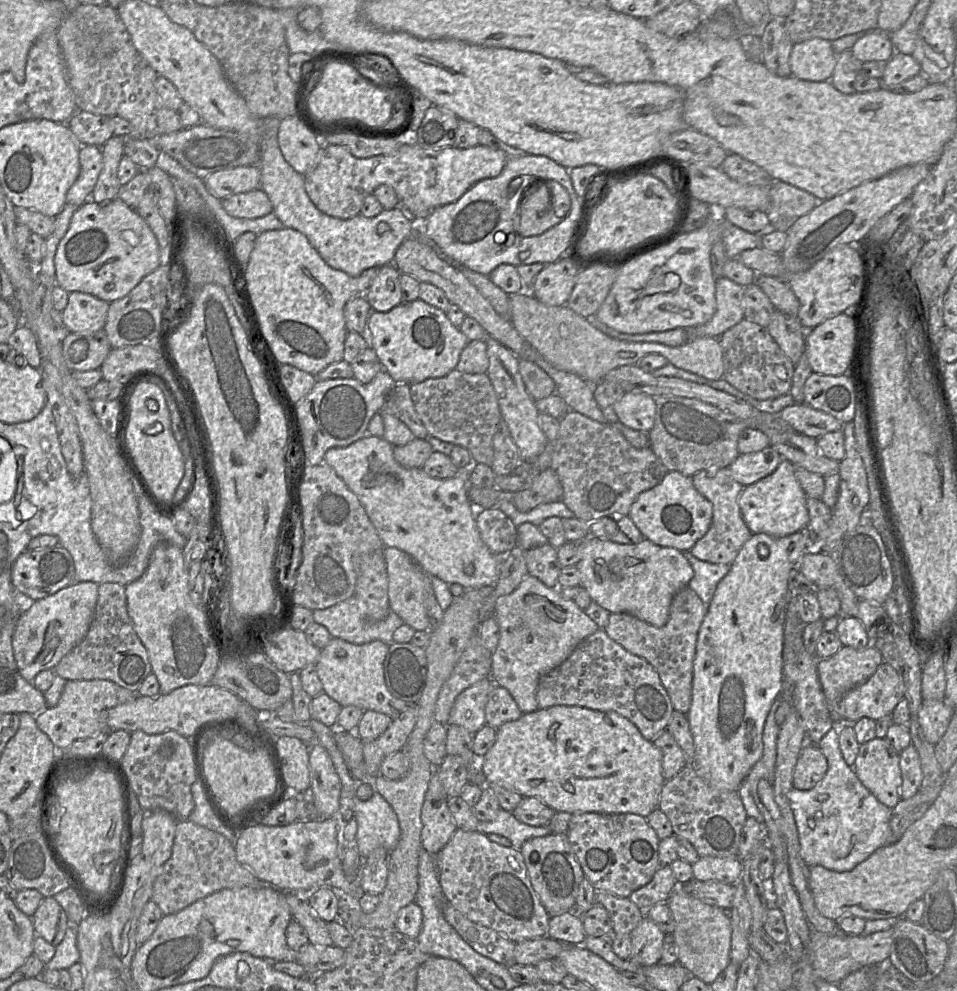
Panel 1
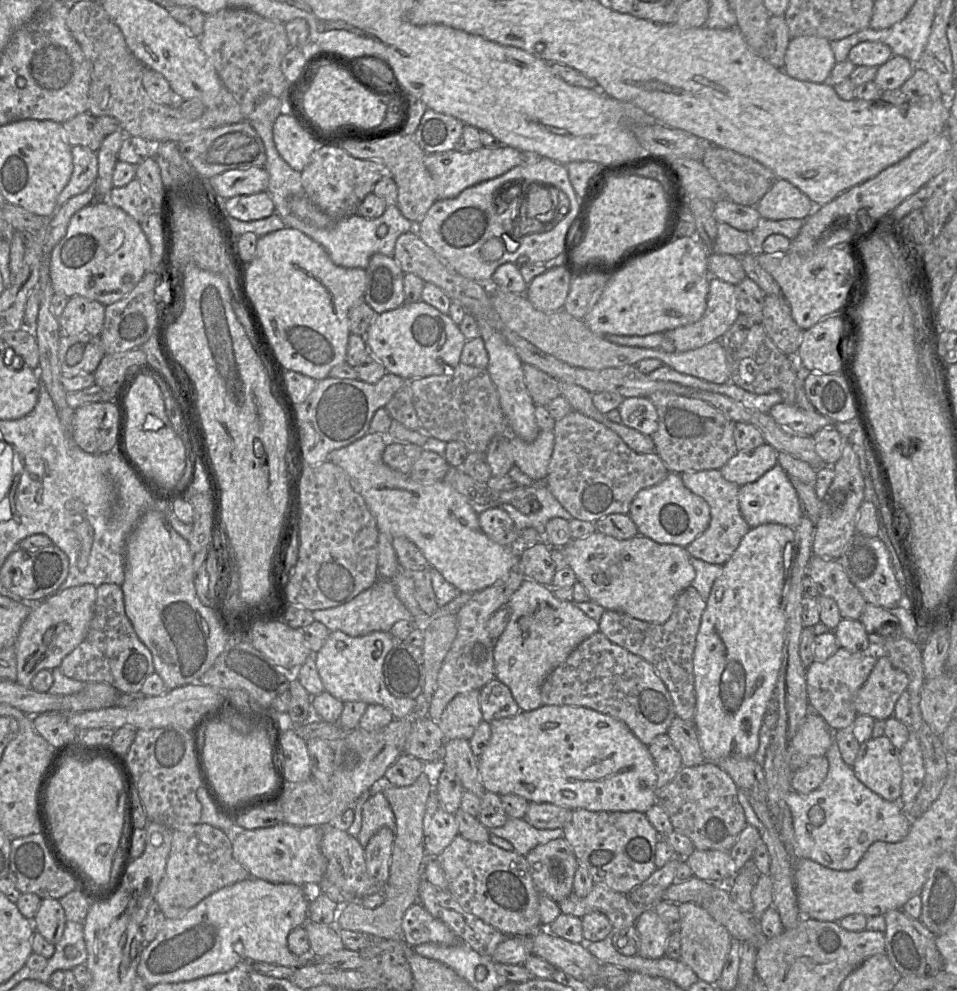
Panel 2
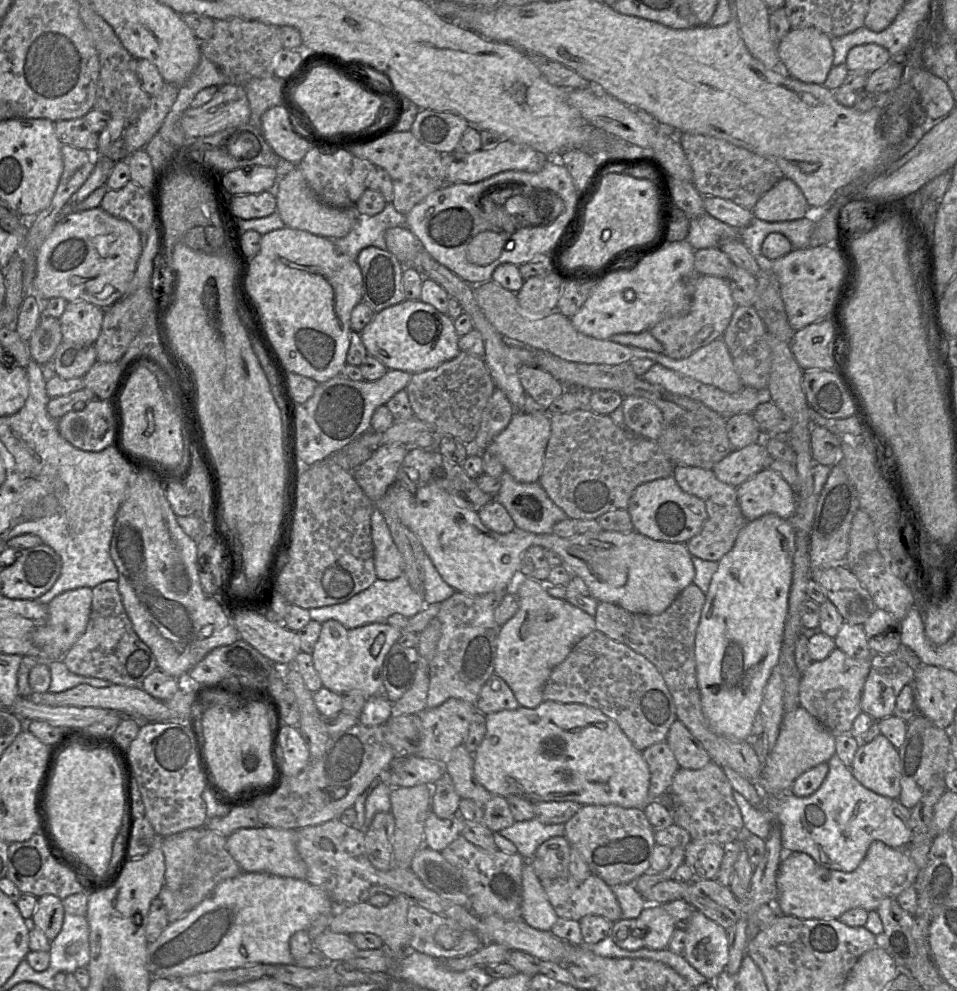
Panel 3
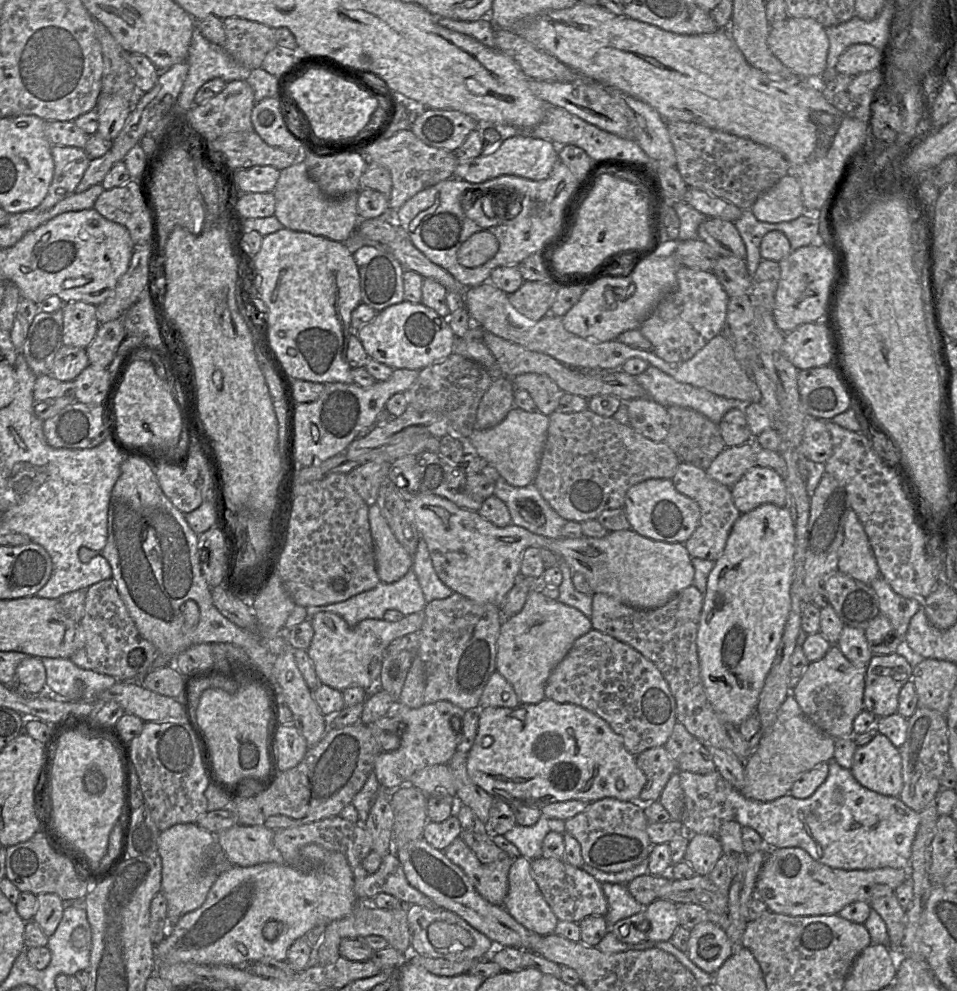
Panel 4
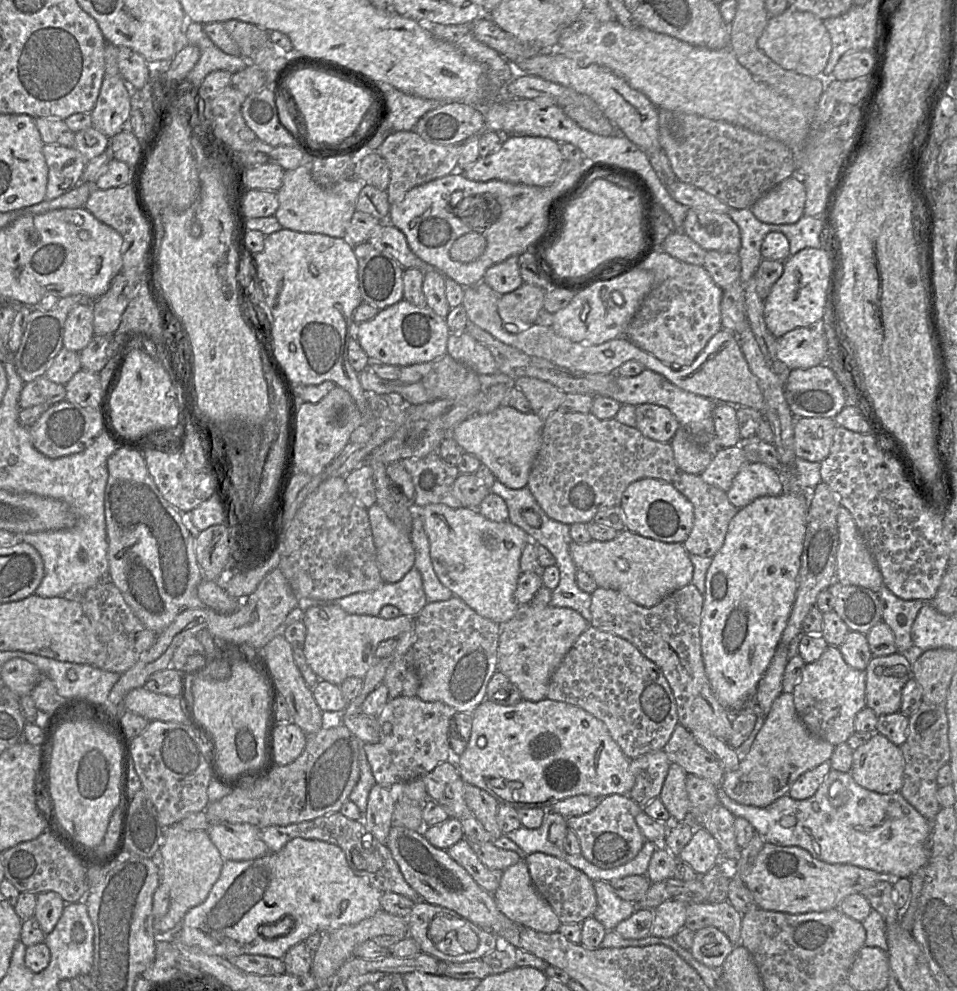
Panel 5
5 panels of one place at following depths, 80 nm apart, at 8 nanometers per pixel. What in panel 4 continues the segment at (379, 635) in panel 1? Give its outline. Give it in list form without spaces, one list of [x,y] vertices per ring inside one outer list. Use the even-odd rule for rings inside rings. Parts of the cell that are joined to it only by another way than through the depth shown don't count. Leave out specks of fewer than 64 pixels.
[[[409,570],[400,580],[393,583],[379,582],[374,588],[361,592],[351,598],[322,606],[307,606],[308,618],[318,612],[333,612],[341,616],[348,625],[355,626],[365,619],[383,619],[389,609],[398,610],[405,616],[424,610],[426,601],[420,583],[413,570]]]

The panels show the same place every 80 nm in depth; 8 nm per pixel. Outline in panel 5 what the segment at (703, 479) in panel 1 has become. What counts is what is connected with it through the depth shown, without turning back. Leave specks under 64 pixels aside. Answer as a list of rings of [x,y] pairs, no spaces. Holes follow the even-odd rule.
[[[679,471],[672,484],[694,508],[693,527],[683,543],[685,549],[689,554],[713,558],[723,546],[729,523],[739,509],[730,502],[727,492],[706,483],[701,475]]]

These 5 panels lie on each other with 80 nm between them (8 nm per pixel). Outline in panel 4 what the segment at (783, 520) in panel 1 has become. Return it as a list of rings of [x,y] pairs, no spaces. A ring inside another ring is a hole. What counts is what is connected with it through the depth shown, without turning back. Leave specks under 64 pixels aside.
[[[755,465],[732,487],[732,498],[741,513],[749,512],[761,504],[787,505],[784,479],[773,469]]]

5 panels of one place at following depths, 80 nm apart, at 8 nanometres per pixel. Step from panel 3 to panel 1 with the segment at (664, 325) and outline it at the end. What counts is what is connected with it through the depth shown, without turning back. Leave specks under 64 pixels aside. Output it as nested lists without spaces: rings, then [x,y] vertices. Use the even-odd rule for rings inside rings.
[[[721,277],[715,283],[716,311],[712,318],[695,328],[688,329],[692,337],[719,338],[728,329],[744,319],[742,299],[744,287]]]

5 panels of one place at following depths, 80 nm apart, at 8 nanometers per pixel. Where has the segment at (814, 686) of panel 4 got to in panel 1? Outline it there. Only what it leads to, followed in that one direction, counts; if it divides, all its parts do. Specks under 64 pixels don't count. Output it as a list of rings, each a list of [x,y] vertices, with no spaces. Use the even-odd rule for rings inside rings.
[[[843,645],[833,656],[818,659],[817,672],[819,681],[825,696],[828,711],[836,725],[841,726],[846,724],[838,716],[838,706],[844,695],[849,690],[866,682],[883,661],[881,652],[873,645],[869,645],[865,649],[854,649]]]

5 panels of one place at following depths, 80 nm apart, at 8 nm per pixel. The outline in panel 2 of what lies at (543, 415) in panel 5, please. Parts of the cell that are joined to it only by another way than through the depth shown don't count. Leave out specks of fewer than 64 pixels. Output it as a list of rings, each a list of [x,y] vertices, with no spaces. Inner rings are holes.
[[[524,363],[522,371],[527,391],[535,405],[545,407],[561,394],[559,381],[544,371]]]

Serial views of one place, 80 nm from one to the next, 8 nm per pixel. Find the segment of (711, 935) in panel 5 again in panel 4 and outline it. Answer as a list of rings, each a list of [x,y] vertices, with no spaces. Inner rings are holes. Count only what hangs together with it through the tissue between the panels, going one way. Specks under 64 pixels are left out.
[[[702,922],[691,929],[685,953],[701,970],[715,975],[734,953],[734,947],[723,929],[714,923]]]

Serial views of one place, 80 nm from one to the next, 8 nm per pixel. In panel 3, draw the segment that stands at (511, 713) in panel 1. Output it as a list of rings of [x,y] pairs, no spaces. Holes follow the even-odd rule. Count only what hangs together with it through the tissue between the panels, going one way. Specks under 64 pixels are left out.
[[[493,674],[482,687],[476,708],[484,715],[519,707],[511,688],[497,674]]]

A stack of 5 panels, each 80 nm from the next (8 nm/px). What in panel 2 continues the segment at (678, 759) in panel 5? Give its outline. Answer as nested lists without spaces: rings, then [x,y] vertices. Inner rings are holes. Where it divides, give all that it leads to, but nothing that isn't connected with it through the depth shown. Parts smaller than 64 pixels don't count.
[[[676,716],[667,731],[674,747],[681,755],[682,765],[693,767],[705,762],[693,722]]]

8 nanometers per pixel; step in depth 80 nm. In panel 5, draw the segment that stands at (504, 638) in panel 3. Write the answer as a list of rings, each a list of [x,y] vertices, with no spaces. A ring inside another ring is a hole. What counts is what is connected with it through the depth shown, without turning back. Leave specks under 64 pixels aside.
[[[520,606],[512,619],[500,624],[497,668],[518,687],[522,699],[540,701],[546,698],[553,673],[589,626],[590,623],[570,608]]]

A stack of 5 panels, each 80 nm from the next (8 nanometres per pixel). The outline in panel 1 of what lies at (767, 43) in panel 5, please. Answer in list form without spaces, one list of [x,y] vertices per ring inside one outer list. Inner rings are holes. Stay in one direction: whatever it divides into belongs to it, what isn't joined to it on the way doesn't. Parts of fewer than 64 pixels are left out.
[[[814,38],[793,44],[790,54],[791,76],[801,80],[830,81],[837,64],[831,41]]]

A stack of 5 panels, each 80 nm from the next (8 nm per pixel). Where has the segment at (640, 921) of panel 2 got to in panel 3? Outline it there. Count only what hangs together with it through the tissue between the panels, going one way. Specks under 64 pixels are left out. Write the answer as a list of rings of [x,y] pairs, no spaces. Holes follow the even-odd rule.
[[[648,904],[639,916],[637,927],[646,932],[644,947],[650,950],[668,948],[676,926],[673,918],[667,913],[663,905]]]

